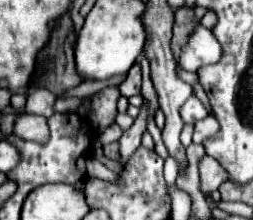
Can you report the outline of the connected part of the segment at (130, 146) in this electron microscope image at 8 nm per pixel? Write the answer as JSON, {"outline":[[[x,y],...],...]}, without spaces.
{"outline":[[[142,105],[142,113],[136,117],[134,125],[128,131],[124,131],[124,135],[118,141],[120,143],[120,157],[118,157],[120,165],[126,165],[130,155],[138,149],[144,129],[146,129],[146,105]]]}

